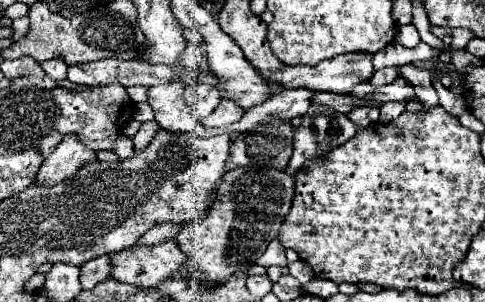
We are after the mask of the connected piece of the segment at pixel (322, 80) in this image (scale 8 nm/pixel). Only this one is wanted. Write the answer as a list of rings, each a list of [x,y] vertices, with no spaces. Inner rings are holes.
[[[350,53],[350,55],[338,55],[334,59],[326,59],[320,61],[320,65],[296,65],[296,67],[284,67],[278,73],[270,75],[270,81],[278,81],[278,85],[286,87],[286,89],[298,89],[298,87],[308,87],[312,91],[332,91],[332,93],[340,93],[346,95],[350,87],[368,81],[374,73],[372,67],[372,55],[368,53]]]

